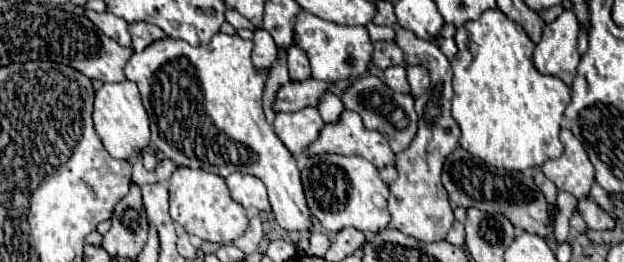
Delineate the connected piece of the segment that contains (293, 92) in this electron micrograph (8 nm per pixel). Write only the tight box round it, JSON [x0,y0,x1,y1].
[275,78,331,112]

